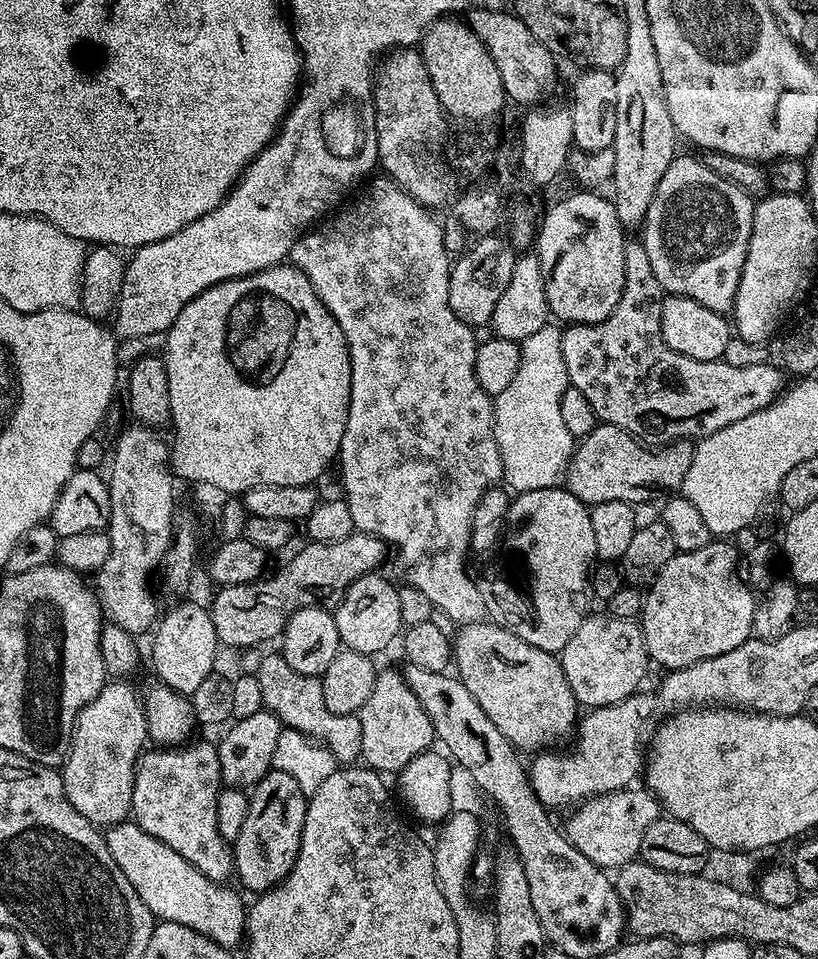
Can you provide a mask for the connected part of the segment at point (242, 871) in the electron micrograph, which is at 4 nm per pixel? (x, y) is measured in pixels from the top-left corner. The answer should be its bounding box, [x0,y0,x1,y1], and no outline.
[234,770,308,894]

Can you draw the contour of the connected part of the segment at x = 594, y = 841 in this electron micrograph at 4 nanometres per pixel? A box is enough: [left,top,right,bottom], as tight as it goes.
[566,787,662,870]

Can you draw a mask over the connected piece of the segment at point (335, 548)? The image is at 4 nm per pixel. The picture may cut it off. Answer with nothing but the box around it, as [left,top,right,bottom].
[210,530,386,648]

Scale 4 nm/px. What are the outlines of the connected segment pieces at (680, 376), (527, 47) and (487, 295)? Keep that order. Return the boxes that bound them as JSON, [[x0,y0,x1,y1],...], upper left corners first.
[[561,239,786,446],[466,6,557,106],[448,234,517,326]]

